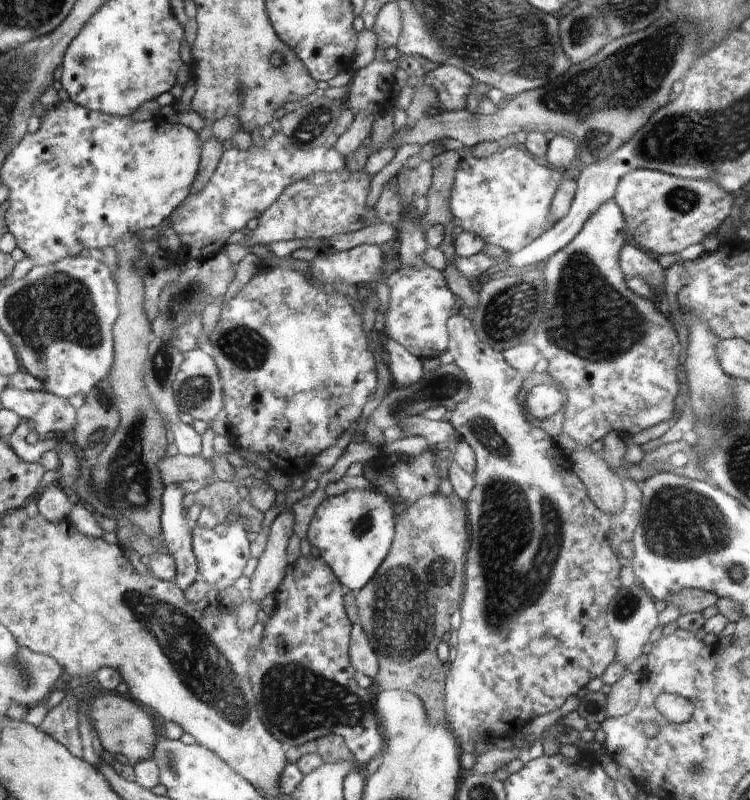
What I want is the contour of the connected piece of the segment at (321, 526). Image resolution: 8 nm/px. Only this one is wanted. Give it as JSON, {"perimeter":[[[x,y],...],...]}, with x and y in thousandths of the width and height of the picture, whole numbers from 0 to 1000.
{"perimeter":[[[463,613],[440,620],[420,638],[411,659],[411,676],[427,689],[425,698],[445,715],[448,724],[477,739],[491,730],[520,689],[527,660],[524,629],[509,615]]]}

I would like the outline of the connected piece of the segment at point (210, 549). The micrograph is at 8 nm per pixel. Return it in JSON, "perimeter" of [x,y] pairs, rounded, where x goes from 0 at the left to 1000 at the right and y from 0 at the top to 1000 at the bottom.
{"perimeter":[[[313,648],[304,654],[301,670],[292,670],[285,663],[257,659],[255,666],[256,688],[259,690],[264,721],[277,729],[283,741],[293,740],[321,721],[325,709],[335,698],[333,678],[331,676],[331,659],[325,648]]]}

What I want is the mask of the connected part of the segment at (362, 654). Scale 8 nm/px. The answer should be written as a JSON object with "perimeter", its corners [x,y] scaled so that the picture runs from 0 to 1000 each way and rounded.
{"perimeter":[[[477,780],[471,781],[467,790],[464,820],[476,840],[488,843],[496,850],[504,844],[504,823],[493,809],[483,783]]]}

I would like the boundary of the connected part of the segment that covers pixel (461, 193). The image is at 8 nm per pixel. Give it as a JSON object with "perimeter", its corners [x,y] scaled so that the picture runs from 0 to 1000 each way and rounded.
{"perimeter":[[[689,183],[667,186],[648,198],[623,193],[607,215],[600,260],[619,289],[640,295],[649,306],[665,308],[676,318],[689,315],[727,288],[736,248],[752,223]]]}

